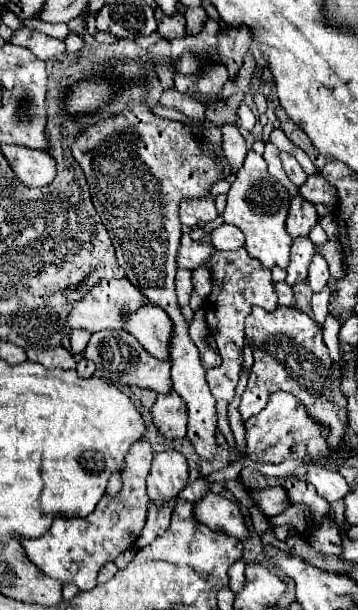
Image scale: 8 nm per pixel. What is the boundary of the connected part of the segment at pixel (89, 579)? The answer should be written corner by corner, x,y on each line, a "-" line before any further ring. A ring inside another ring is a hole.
138,440
124,458
120,468
122,490
116,496
104,494
92,514
86,518
54,518
50,530
40,538
22,540
22,546
28,558
48,576
60,582
72,582
80,590
90,590
96,586
96,576
100,568
122,554
126,548
132,548
138,540
144,522
146,522
146,476
152,464
152,448
146,440

